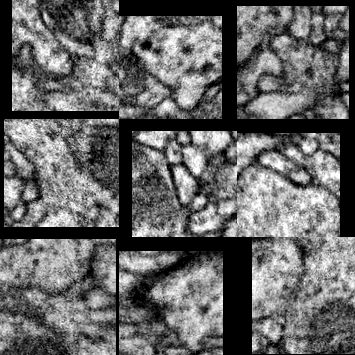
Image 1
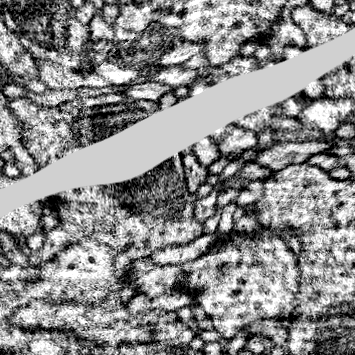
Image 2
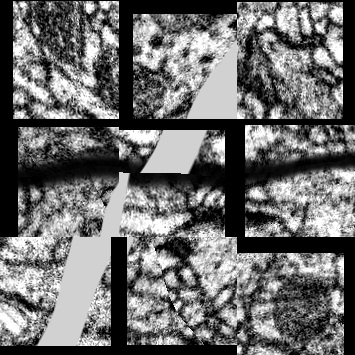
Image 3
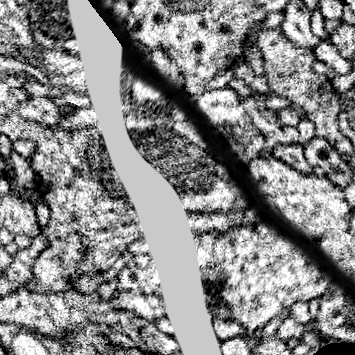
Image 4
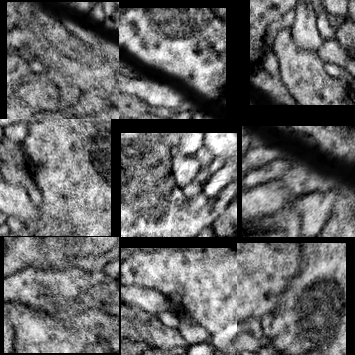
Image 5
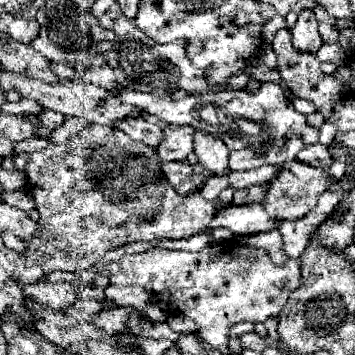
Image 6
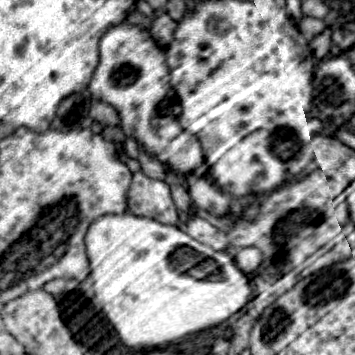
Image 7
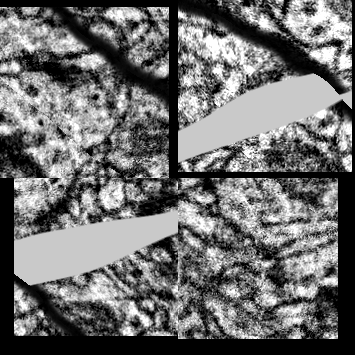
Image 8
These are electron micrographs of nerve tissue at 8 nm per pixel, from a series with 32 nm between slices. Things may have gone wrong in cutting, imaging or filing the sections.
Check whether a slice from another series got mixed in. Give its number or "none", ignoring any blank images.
7

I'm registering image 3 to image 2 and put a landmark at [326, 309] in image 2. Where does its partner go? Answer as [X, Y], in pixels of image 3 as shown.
[287, 284]

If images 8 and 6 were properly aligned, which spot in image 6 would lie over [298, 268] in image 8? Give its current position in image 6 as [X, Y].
[121, 276]

